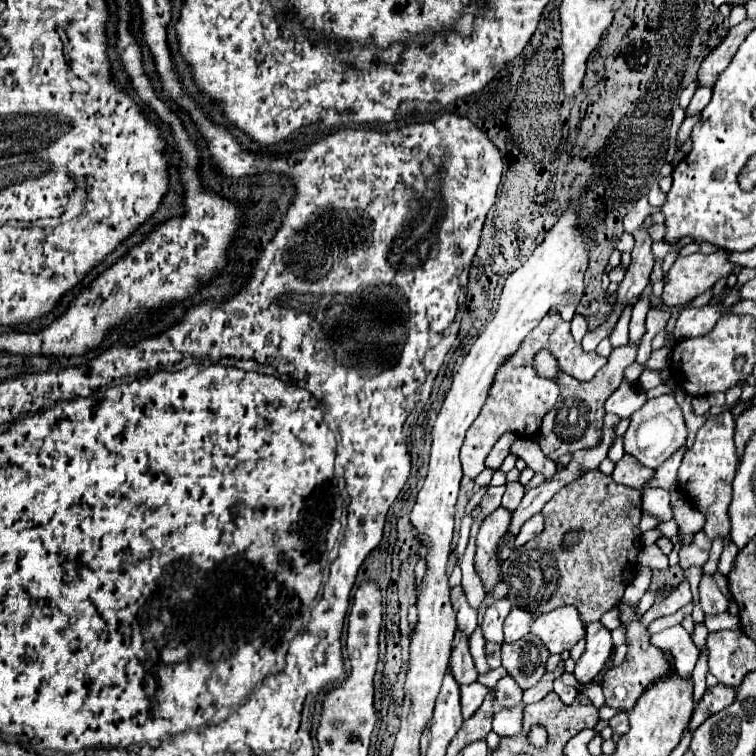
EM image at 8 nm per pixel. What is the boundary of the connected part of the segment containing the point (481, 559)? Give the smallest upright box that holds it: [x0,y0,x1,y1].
[475,508,511,594]

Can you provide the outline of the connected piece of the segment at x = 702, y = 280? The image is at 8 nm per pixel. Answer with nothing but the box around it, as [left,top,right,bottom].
[661,250,733,306]

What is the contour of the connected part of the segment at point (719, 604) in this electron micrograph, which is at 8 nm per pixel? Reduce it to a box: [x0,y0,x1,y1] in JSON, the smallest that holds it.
[699,574,729,614]

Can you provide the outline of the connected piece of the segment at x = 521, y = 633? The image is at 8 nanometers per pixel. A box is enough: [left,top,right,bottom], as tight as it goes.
[503,608,535,642]

